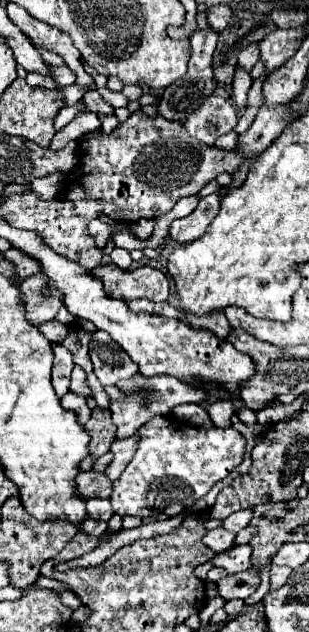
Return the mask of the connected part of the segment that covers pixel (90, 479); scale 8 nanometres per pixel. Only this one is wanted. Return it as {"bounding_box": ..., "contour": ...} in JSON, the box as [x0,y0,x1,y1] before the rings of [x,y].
{"bounding_box":[76,472,112,500],"contour":[[[80,472],[76,476],[78,492],[82,498],[104,498],[108,500],[112,494],[112,482],[98,472]]]}

